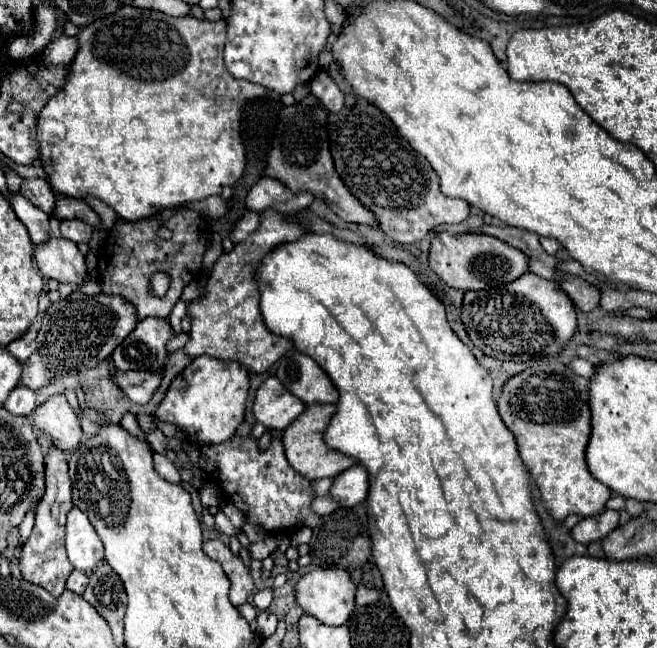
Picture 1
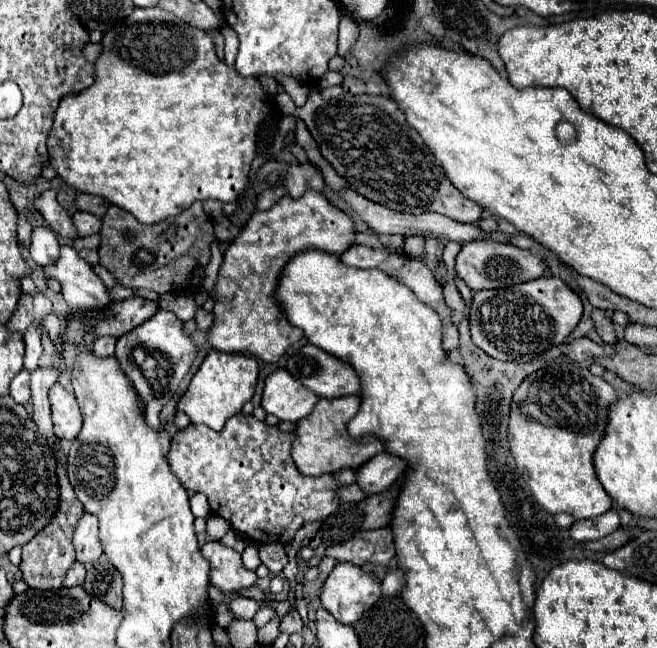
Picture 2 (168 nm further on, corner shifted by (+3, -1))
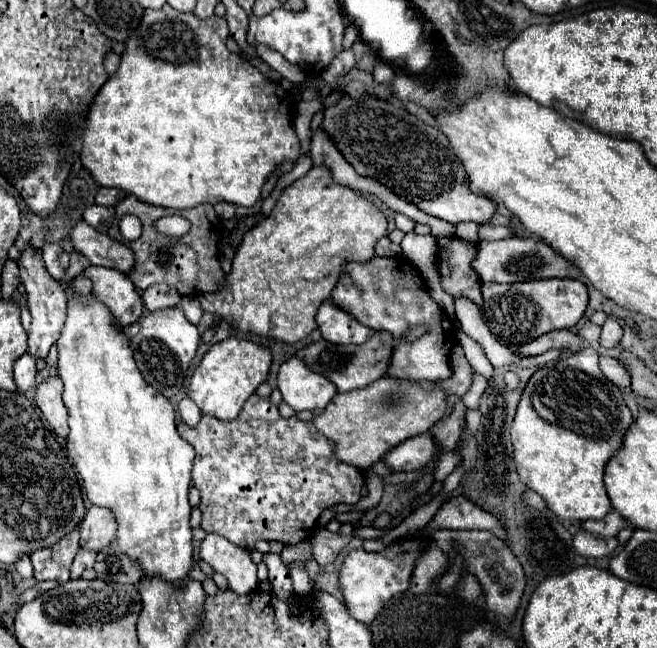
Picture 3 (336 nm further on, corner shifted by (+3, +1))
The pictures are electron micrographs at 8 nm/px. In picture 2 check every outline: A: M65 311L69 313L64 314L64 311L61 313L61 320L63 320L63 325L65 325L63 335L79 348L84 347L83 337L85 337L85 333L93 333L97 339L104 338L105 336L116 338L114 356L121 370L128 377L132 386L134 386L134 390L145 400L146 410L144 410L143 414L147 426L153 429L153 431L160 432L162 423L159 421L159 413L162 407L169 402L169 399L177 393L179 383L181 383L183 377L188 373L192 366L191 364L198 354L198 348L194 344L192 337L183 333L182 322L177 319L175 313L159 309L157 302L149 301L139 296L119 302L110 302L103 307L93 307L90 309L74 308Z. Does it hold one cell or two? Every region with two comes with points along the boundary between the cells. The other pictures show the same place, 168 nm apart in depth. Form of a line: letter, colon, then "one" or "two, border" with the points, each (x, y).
A: two, border (158, 308), (142, 323), (116, 338)

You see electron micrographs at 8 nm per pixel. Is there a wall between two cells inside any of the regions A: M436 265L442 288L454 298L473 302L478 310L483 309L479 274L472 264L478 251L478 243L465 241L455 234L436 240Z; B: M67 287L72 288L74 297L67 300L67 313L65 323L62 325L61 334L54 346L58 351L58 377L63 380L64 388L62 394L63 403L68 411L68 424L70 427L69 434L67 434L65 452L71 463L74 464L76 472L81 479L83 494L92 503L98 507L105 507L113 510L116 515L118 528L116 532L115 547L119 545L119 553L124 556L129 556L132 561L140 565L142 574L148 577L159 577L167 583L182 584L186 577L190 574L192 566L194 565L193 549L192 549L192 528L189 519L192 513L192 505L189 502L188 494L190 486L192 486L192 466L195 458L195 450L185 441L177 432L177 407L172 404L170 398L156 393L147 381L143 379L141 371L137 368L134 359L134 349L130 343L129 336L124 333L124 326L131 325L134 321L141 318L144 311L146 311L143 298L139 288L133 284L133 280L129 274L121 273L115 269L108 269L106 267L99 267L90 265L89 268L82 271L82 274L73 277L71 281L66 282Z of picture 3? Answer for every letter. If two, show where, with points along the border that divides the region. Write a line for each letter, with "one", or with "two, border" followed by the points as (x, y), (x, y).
A: one
B: two, border (82, 274), (88, 277), (92, 283), (92, 292), (111, 311), (114, 320), (123, 326)

